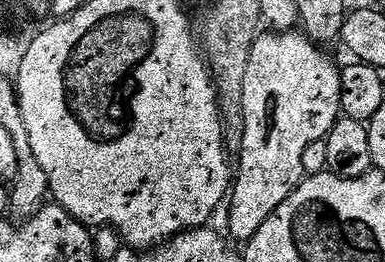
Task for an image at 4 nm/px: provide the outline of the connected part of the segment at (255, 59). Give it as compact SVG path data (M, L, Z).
M266 32L254 41L254 47L252 48L250 59L248 60L248 72L244 72L244 92L242 93L243 131L240 135L242 155L239 156L238 162L236 158L236 177L232 182L232 202L234 198L234 207L230 210L231 235L229 234L229 237L233 239L235 243L245 244L249 242L251 238L254 238L256 232L260 232L264 220L268 220L268 216L272 216L272 212L276 212L276 208L280 208L280 204L284 204L288 200L288 196L292 196L292 192L308 174L308 169L306 170L306 149L308 149L313 142L321 143L333 126L338 123L339 117L342 114L342 70L326 53L327 51L325 49L319 48L302 32Z

